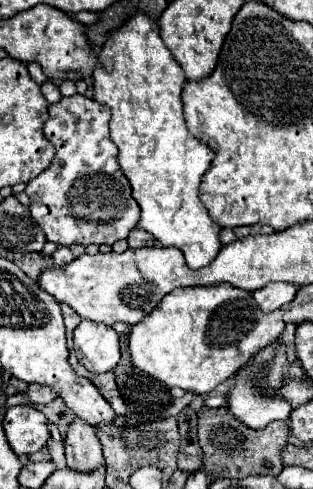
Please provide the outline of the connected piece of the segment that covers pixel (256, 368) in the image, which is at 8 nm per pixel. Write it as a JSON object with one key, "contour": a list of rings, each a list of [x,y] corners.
{"contour":[[[276,338],[272,344],[256,352],[256,356],[234,374],[234,382],[226,392],[226,400],[228,400],[226,408],[232,412],[232,416],[236,416],[238,420],[242,420],[246,426],[254,430],[266,428],[266,424],[274,420],[286,422],[292,412],[292,406],[286,400],[282,400],[282,392],[280,392],[284,384],[282,372],[286,366],[288,366],[286,344],[282,344],[280,338]]]}

